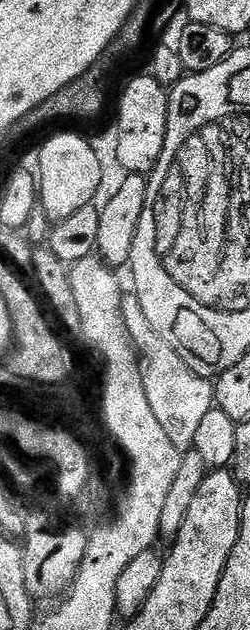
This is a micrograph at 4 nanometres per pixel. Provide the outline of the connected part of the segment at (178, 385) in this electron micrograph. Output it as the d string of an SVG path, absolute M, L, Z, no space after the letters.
M133 292L124 293L121 300L121 316L125 319L125 328L127 335L131 338L131 345L135 347L135 352L139 356L139 371L143 374L143 387L145 396L149 398L149 408L153 408L153 416L157 416L157 424L165 428L165 436L173 440L173 444L180 452L190 451L195 444L197 436L197 427L201 424L201 419L215 406L215 387L208 379L202 378L157 332L153 332L153 327L149 325L149 319L146 318L145 312L141 309L141 300Z

